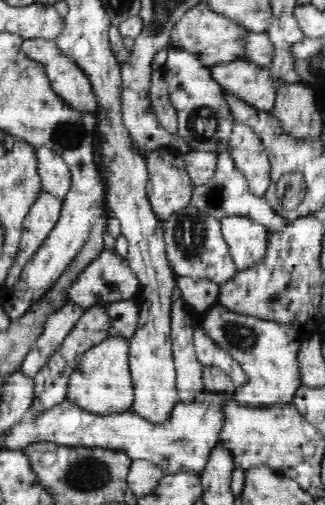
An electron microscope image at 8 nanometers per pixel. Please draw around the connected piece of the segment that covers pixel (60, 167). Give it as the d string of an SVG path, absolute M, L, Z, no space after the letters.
M44 145L34 147L34 151L37 158L37 174L43 191L64 200L71 187L71 175L65 160Z

